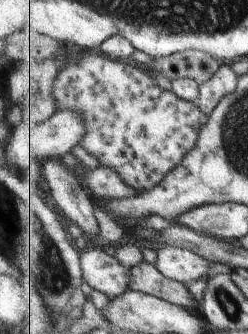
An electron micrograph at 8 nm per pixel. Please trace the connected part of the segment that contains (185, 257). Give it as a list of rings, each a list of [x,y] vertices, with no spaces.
[[[166,245],[156,251],[155,265],[163,275],[185,285],[205,278],[211,269],[209,260],[193,251]]]

